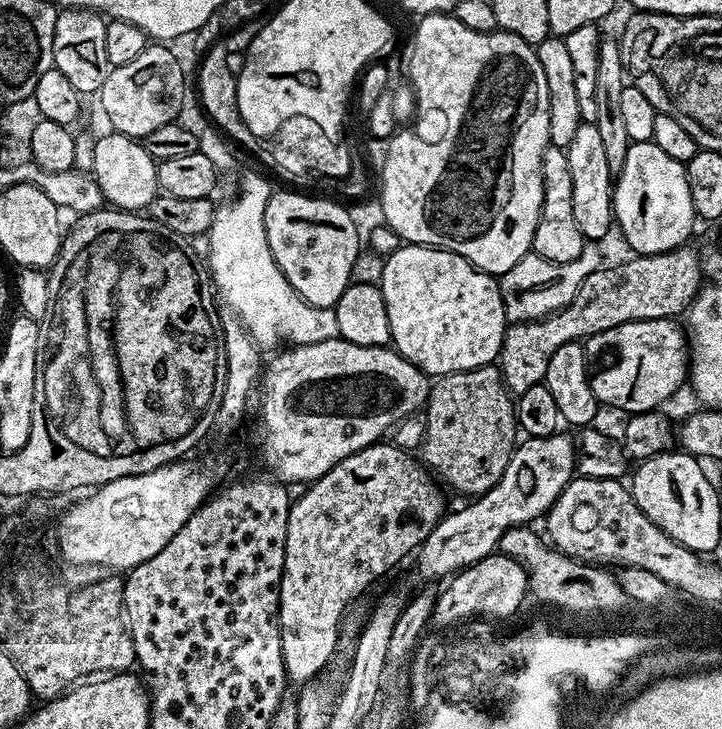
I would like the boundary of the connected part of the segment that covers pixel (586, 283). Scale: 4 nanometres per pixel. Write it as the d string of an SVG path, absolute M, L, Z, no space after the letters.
M681 246L653 256L633 255L613 268L601 266L582 282L576 297L556 312L527 324L512 324L505 331L500 347L498 367L504 385L513 394L530 390L543 381L550 358L558 346L583 342L614 326L639 320L666 320L679 317L699 294L702 277L697 249Z

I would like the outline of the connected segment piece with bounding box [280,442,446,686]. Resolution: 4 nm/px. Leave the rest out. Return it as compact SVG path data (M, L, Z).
M381 442L371 444L338 462L326 474L322 474L316 480L311 481L303 489L300 497L293 499L288 506L288 521L286 522L286 554L284 555L284 569L280 579L280 641L282 642L282 662L284 663L284 674L289 681L292 680L296 686L303 686L315 681L316 675L327 666L340 644L340 630L346 613L353 607L352 604L379 576L384 576L404 555L415 553L420 545L424 543L434 530L437 523L444 519L446 507L444 508L444 496L440 493L441 485L430 475L429 469L416 464L411 460L409 453L403 448L396 447L392 442Z

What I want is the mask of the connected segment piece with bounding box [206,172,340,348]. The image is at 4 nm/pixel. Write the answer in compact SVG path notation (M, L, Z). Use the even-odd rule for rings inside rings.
M256 172L246 173L240 180L236 200L219 203L215 216L211 222L211 229L207 232L210 238L210 254L206 257L206 266L215 291L226 299L229 308L236 313L244 328L251 334L252 339L262 348L274 345L278 340L286 338L291 343L308 345L314 342L330 341L339 337L338 318L333 309L316 308L305 302L297 293L289 280L281 272L281 268L274 262L273 254L266 240L265 212L272 197L274 188L269 182Z

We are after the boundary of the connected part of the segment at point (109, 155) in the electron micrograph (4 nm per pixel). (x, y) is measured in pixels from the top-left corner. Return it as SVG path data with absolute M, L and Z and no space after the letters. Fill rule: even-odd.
M111 130L105 132L105 136L98 137L92 148L91 175L95 176L101 194L111 207L139 213L147 209L152 199L160 192L156 173L158 162L147 152L139 139Z

